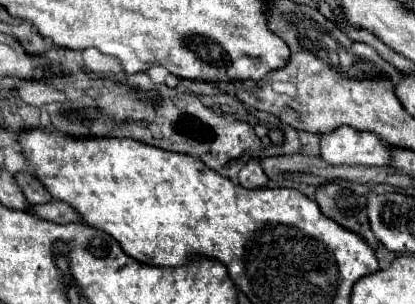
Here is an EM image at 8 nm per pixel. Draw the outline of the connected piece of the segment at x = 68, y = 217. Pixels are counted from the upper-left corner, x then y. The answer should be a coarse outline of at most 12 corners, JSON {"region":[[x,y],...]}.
{"region":[[61,201],[35,205],[37,217],[53,223],[79,221],[75,209]]}

